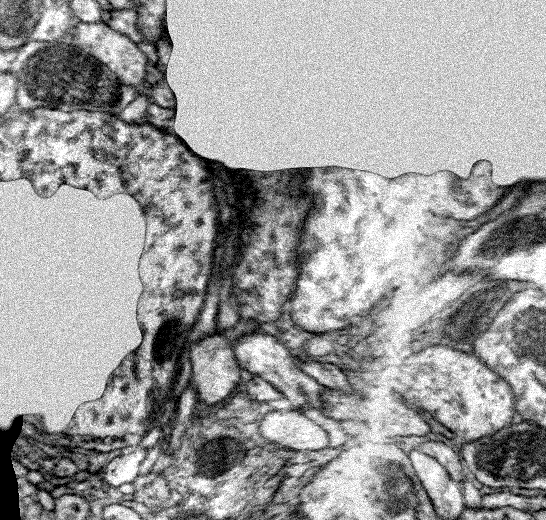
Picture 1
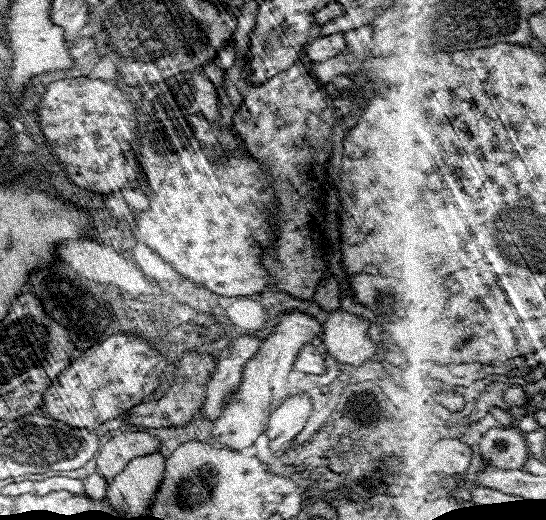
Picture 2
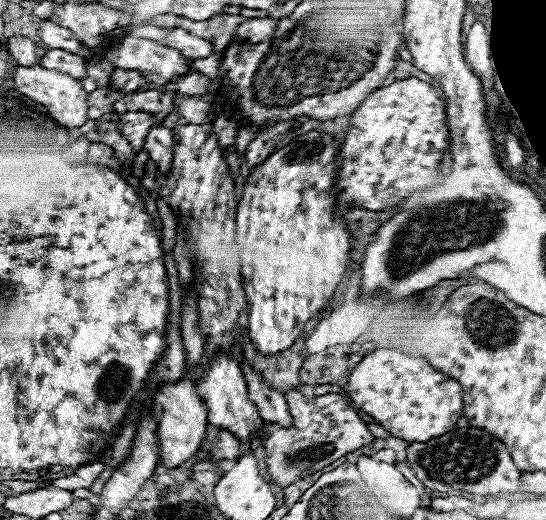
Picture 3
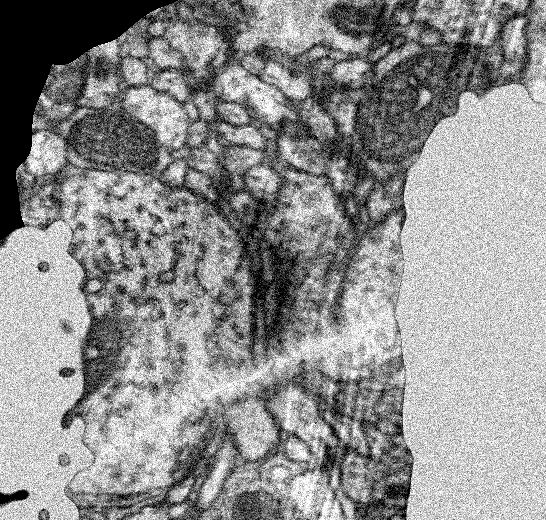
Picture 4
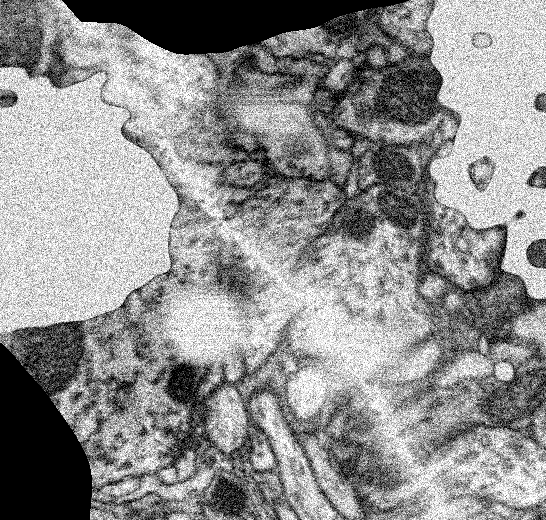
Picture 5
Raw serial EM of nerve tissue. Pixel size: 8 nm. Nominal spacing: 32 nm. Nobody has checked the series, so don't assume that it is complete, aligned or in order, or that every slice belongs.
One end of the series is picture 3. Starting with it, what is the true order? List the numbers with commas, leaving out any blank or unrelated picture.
3, 4, 1, 2, 5

